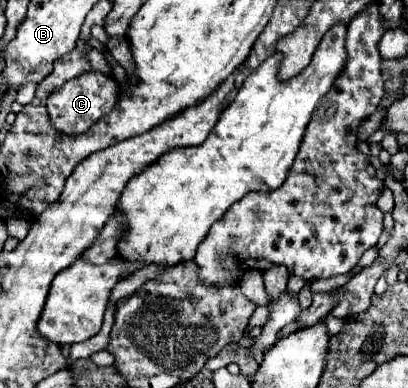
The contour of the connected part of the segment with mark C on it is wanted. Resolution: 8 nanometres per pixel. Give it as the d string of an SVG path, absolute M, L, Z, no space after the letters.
M84 72L78 78L68 80L64 86L56 88L56 92L52 92L48 96L46 102L46 110L48 110L48 118L50 124L64 134L80 134L86 132L96 120L100 120L104 114L112 112L112 108L118 104L118 96L120 96L120 86L114 78L102 74L102 72Z

